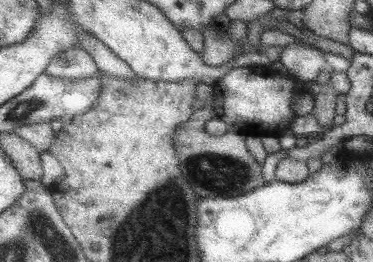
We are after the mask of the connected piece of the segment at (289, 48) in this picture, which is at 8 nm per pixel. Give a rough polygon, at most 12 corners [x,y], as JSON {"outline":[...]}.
{"outline":[[296,42],[279,62],[289,75],[313,81],[326,68],[325,51]]}

